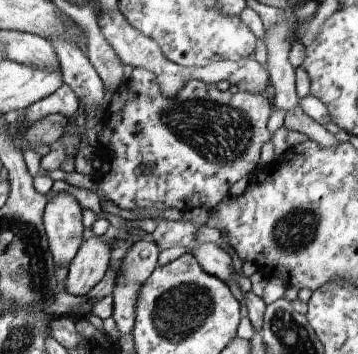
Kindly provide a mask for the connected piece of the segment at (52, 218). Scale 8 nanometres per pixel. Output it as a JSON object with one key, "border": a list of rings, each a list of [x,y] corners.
{"border":[[[59,191],[46,206],[43,223],[59,265],[70,265],[83,243],[82,212],[77,199],[67,191]]]}

